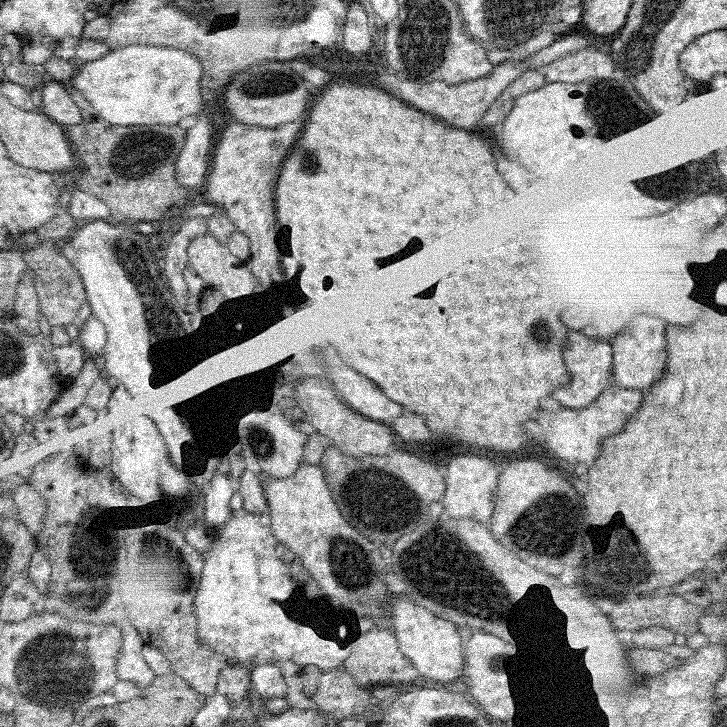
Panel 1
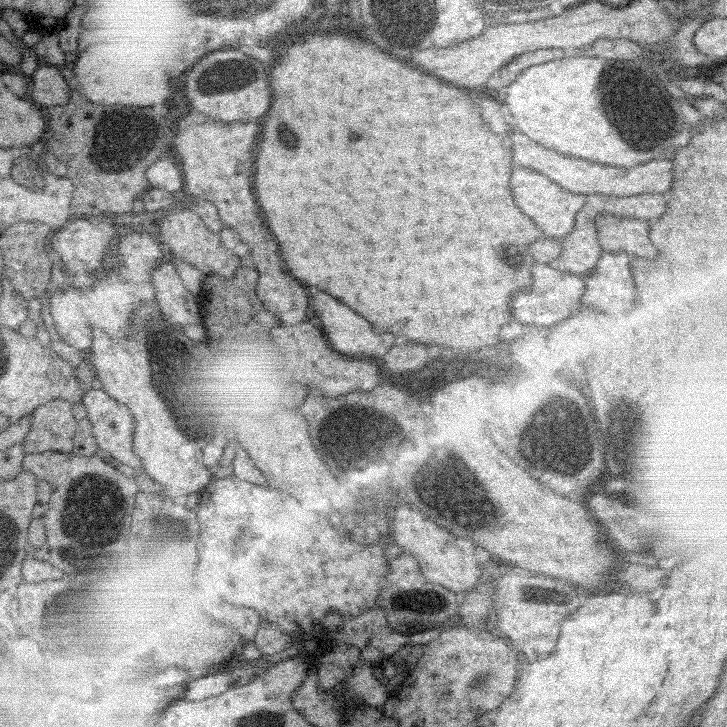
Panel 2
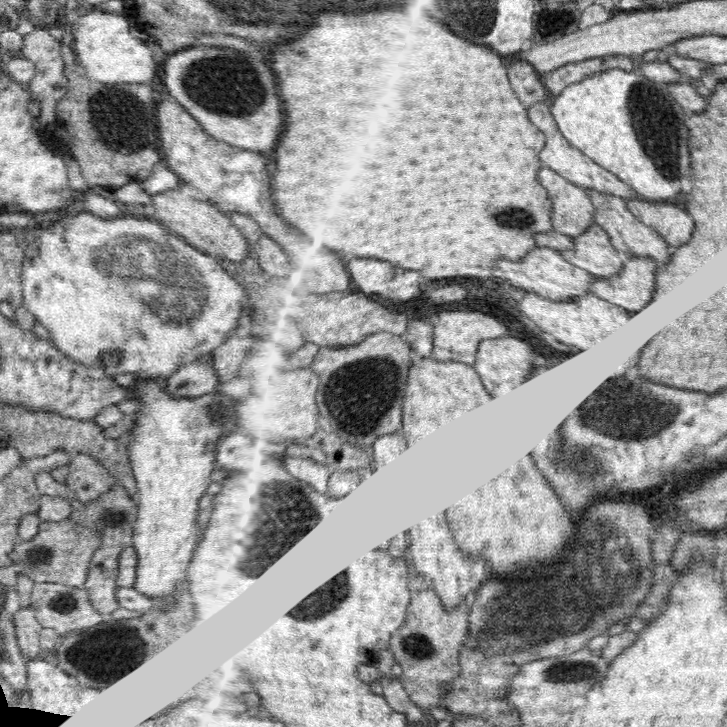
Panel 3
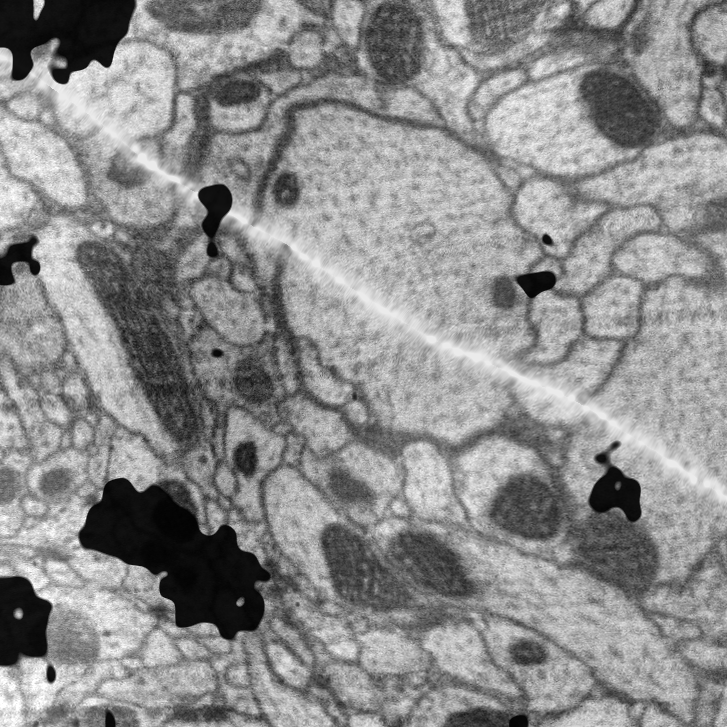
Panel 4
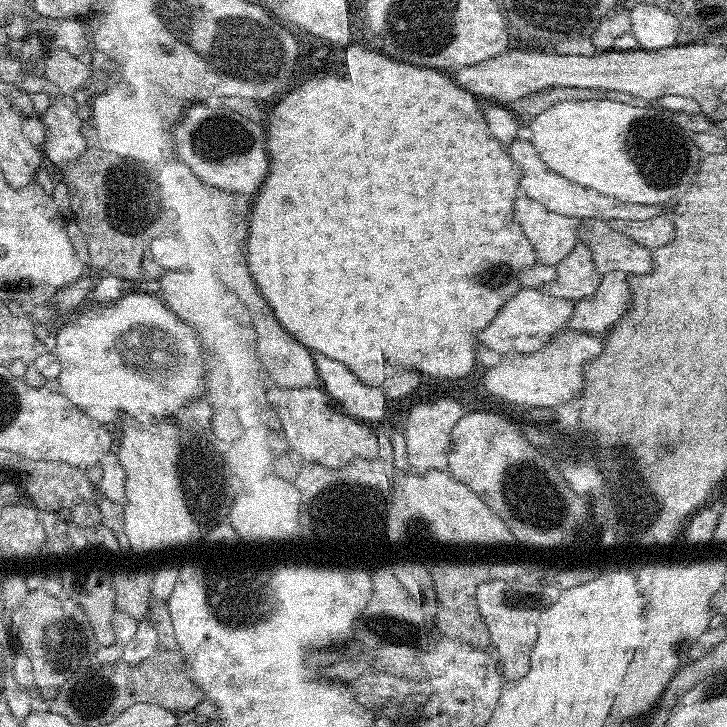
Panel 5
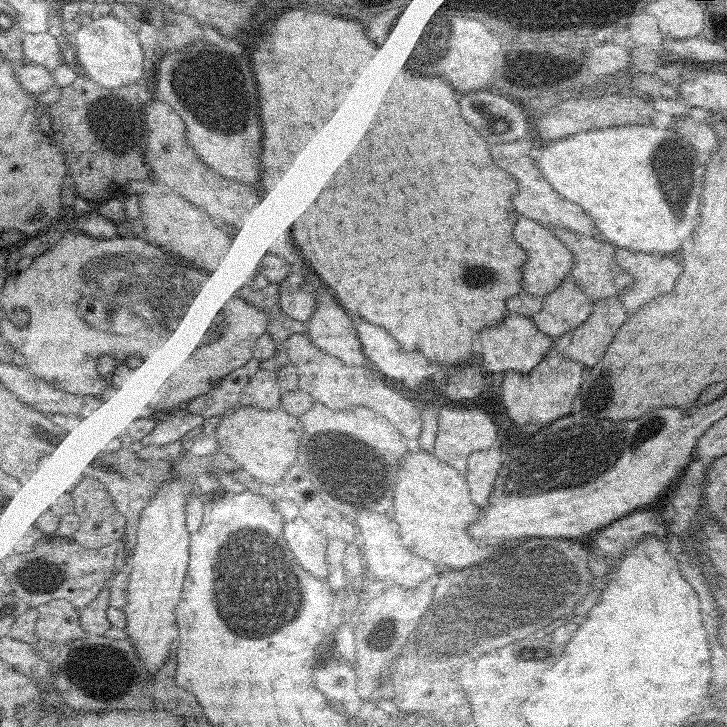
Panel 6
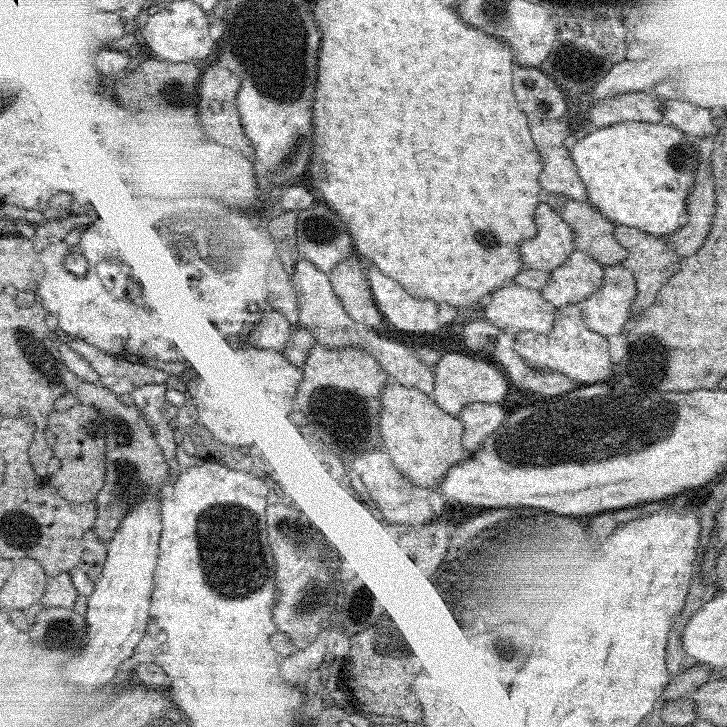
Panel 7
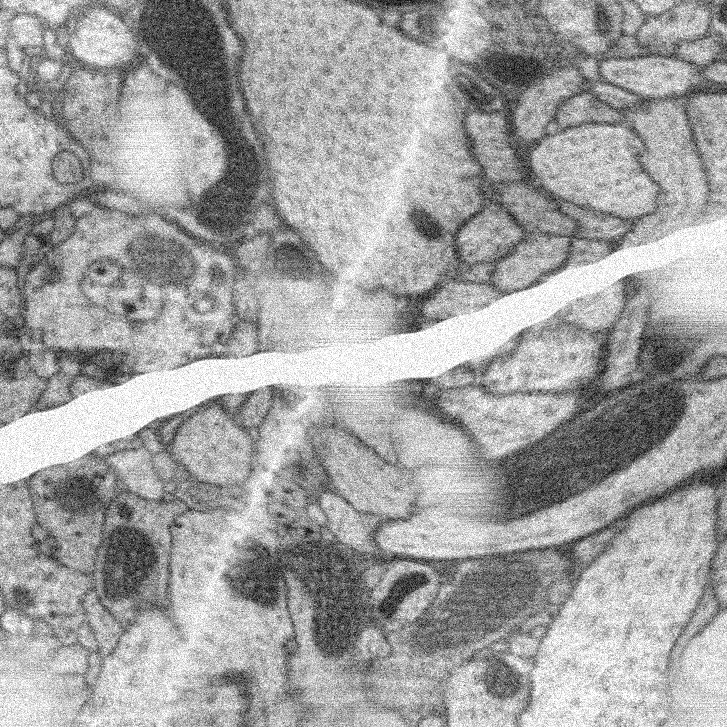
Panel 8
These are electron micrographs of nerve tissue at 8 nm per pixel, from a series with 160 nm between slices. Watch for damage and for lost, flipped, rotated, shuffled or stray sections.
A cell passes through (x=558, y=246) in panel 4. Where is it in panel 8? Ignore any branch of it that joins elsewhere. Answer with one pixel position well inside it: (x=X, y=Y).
(x=488, y=237)

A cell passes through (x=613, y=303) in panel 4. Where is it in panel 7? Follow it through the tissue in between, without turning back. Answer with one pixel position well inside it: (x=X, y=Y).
(x=607, y=313)

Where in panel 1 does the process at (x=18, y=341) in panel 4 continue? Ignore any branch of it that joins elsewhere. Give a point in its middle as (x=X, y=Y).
(x=60, y=287)

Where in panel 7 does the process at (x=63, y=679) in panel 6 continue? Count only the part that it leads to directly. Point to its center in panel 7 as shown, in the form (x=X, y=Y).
(x=57, y=635)

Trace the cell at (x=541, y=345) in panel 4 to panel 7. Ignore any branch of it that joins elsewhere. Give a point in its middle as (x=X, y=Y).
(x=518, y=310)

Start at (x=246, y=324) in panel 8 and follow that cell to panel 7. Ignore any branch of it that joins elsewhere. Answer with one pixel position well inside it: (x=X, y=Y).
(x=272, y=332)

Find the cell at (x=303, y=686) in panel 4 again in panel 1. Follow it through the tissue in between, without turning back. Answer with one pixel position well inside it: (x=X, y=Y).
(x=268, y=681)

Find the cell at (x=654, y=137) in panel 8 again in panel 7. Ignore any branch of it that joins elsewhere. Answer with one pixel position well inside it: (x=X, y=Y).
(x=687, y=240)

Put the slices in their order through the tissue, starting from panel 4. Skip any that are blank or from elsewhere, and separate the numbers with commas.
4, 1, 2, 5, 3, 6, 7, 8

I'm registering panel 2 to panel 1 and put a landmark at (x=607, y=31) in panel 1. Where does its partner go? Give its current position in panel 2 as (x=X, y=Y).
(x=618, y=12)

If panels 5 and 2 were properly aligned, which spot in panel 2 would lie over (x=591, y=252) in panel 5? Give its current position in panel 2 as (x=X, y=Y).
(x=581, y=226)

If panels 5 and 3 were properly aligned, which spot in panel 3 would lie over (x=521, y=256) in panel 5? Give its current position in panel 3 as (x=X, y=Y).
(x=553, y=223)

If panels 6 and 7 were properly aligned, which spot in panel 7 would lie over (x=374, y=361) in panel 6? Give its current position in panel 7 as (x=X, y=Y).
(x=380, y=316)

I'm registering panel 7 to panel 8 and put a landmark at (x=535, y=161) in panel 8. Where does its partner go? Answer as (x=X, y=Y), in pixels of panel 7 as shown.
(x=579, y=166)

